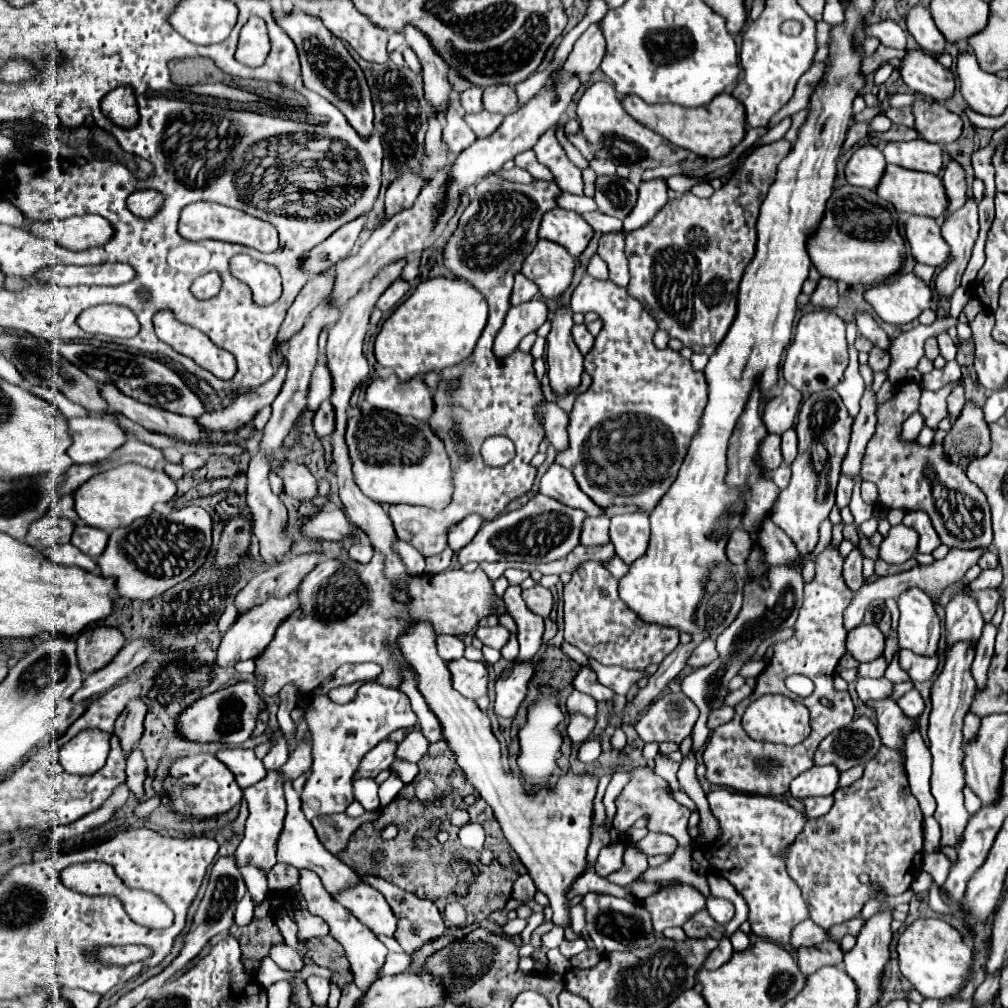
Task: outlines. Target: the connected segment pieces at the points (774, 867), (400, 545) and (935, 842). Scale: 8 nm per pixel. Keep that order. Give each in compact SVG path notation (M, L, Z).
M714 789L706 795L706 799L708 799L712 815L718 819L718 825L720 825L720 835L708 845L708 849L704 853L704 857L709 861L710 869L718 871L720 877L728 879L734 885L734 889L748 903L748 909L752 915L750 925L752 925L754 935L768 937L778 943L788 941L792 929L798 923L802 923L804 919L808 919L808 909L804 905L804 899L800 897L800 889L788 877L786 861L784 861L788 845L792 845L796 835L802 831L806 817L800 811L796 811L794 807L790 807L788 801L778 799L778 797L756 797L756 795L736 793L730 789Z
M394 541L392 549L394 549L394 553L400 555L400 559L410 575L424 573L424 557L420 553L416 553L416 549L412 549L412 545L408 545L404 541Z
M934 817L924 819L924 853L940 851L940 825Z

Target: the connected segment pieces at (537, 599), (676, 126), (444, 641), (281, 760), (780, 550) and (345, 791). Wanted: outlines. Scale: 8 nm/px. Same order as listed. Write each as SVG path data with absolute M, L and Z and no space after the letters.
M536 583L534 587L524 589L522 591L522 597L524 597L528 609L532 609L536 615L542 615L542 617L548 617L550 615L554 599L552 599L552 593L546 587L542 587L542 585Z
M722 93L708 105L708 109L684 109L680 105L644 105L638 97L624 97L622 105L644 127L660 133L672 145L680 145L700 157L718 159L726 157L746 135L746 111L744 105L730 93Z
M438 635L436 637L436 649L438 655L444 661L452 661L452 659L460 659L464 655L464 643L460 637L452 637L452 635Z
M280 729L274 731L272 737L276 737L276 749L272 749L272 753L268 753L268 755L264 757L264 767L278 771L278 769L286 763L288 751L286 751L286 745L284 745L284 737L280 737Z
M768 517L762 519L762 533L758 533L758 539L768 563L784 563L800 559L792 541L784 535L784 531L778 525L772 525Z
M366 681L346 705L336 705L328 697L314 697L304 715L312 733L312 769L302 791L302 811L306 817L344 813L354 801L352 773L356 773L360 757L388 733L418 723L410 699L400 689L388 689L376 681Z

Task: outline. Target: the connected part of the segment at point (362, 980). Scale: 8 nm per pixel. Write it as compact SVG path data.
M302 871L302 875L300 875L300 887L302 887L302 893L304 893L306 901L308 901L308 911L312 915L320 915L330 925L330 935L346 951L346 959L350 961L350 967L354 971L356 985L362 985L360 989L366 991L368 985L372 981L376 981L376 973L384 965L384 959L386 959L388 949L384 947L384 943L378 939L378 935L366 923L362 923L358 917L354 917L354 913L348 911L344 905L340 905L338 901L334 901L334 897L324 889L324 885L320 883L320 879L314 873Z

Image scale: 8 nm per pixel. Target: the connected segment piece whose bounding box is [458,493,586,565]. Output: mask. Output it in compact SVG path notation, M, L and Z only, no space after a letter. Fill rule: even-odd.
M542 493L534 495L524 507L504 513L492 521L484 521L476 537L460 549L460 563L482 561L492 557L514 557L514 551L542 551L542 561L554 561L566 557L580 543L580 521L586 513L582 509L568 507Z

